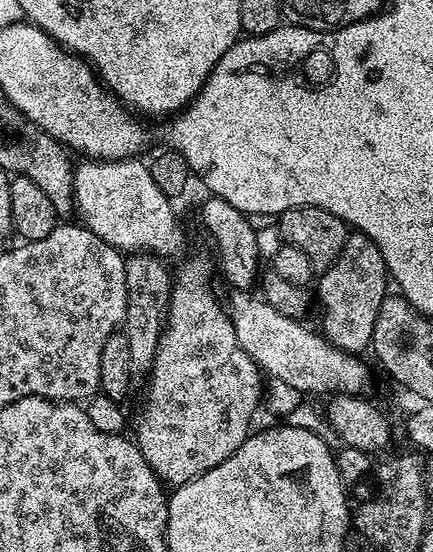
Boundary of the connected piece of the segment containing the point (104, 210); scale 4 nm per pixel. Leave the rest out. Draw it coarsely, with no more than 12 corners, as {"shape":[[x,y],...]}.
{"shape":[[143,162],[75,167],[75,213],[121,252],[183,255],[173,199]]}

